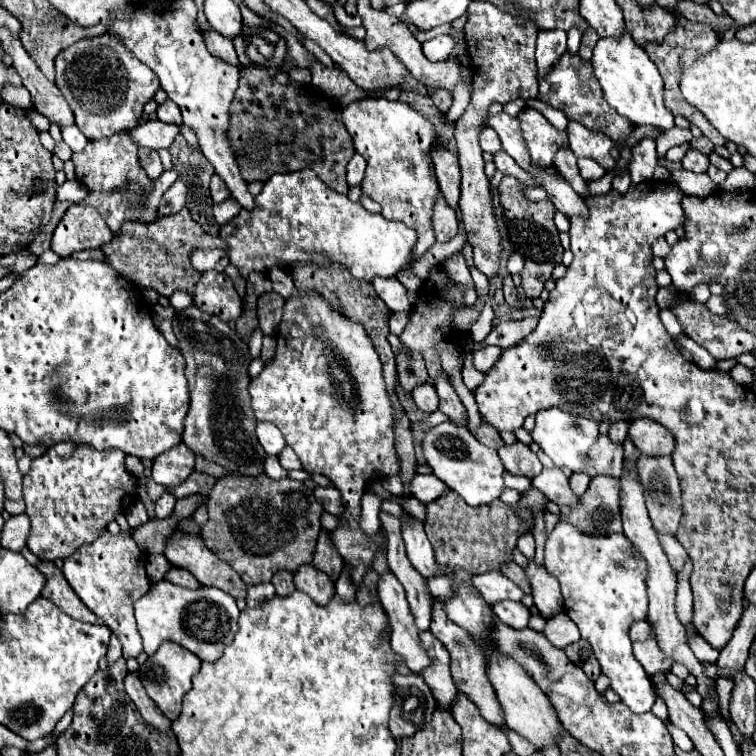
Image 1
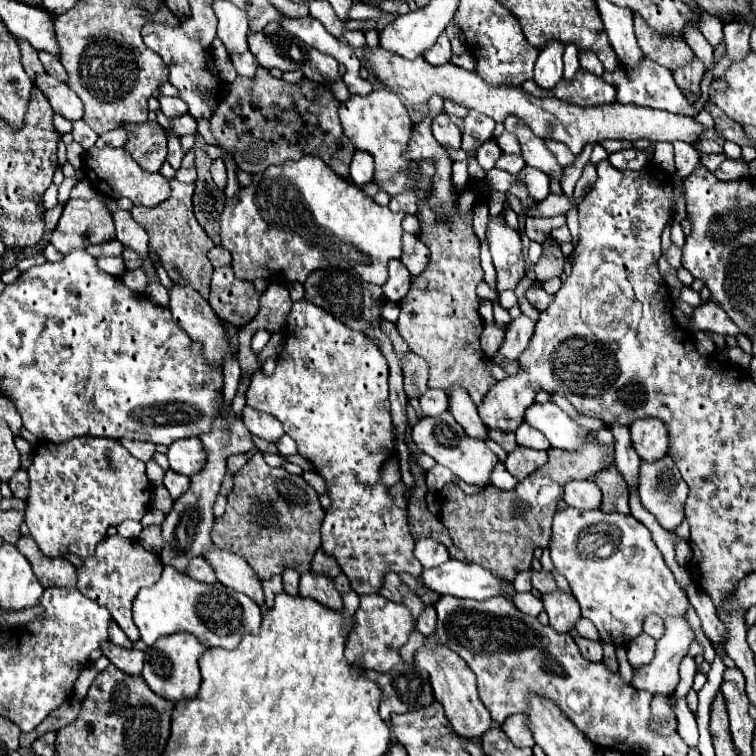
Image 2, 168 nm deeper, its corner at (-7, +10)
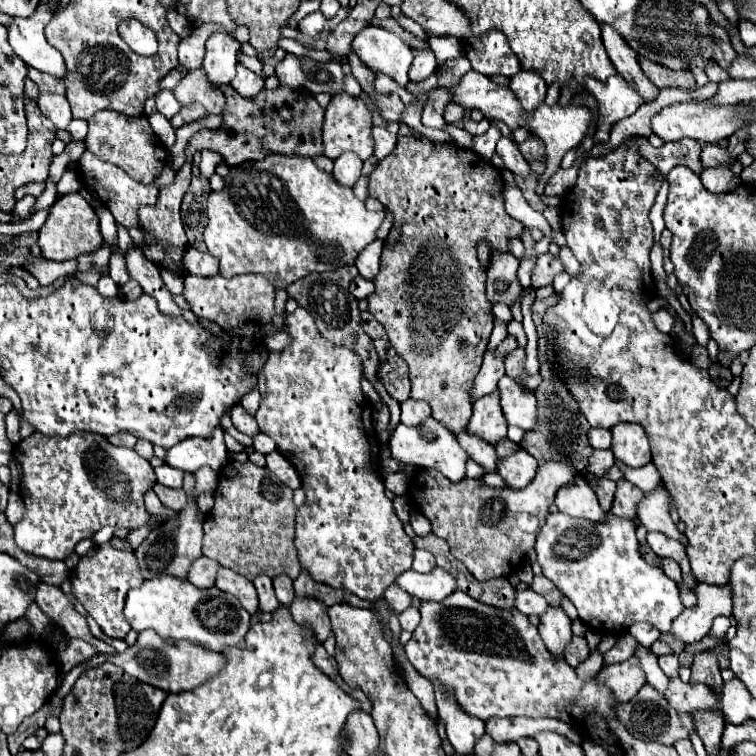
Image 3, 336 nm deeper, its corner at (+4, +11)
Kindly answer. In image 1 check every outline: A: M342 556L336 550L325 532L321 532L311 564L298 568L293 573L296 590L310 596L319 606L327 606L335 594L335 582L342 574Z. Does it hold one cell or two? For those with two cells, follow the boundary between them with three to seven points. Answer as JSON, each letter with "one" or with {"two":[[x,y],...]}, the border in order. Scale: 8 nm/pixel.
{"A":{"two":[[310,565],[322,570],[334,582]]}}

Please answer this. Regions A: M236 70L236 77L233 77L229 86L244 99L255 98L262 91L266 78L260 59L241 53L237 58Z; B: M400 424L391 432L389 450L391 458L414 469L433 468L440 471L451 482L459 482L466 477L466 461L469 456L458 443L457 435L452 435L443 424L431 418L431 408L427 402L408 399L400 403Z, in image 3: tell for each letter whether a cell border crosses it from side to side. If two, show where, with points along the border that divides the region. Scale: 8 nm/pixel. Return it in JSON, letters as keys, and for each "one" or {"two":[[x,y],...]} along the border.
{"A":{"two":[[237,63],[242,64],[264,79]]},"B":{"two":[[430,417],[419,425],[409,426],[401,423]]}}

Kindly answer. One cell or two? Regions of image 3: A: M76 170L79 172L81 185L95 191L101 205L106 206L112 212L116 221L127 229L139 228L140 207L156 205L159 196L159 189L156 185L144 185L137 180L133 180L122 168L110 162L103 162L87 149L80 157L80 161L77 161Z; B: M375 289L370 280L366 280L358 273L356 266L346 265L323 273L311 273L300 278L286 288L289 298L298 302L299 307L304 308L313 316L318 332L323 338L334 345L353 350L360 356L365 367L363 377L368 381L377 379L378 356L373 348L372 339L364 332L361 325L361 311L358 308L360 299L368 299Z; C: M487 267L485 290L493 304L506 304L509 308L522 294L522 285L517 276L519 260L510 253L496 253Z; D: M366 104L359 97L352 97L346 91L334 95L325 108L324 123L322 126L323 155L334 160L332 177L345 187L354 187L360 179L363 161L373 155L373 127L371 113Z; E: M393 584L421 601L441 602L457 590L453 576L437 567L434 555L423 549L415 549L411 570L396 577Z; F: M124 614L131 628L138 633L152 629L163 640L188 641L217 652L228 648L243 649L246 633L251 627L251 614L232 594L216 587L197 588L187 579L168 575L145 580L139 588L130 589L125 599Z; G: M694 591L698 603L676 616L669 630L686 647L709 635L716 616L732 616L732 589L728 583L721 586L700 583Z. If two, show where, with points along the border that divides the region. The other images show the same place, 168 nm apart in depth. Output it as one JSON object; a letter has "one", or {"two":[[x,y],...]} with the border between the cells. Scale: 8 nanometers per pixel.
{"A":"one","B":{"two":[[358,273],[349,282],[348,287],[357,301]]},"C":"one","D":{"two":[[334,160],[345,151],[352,151],[363,160]]},"E":{"two":[[436,568],[426,573],[411,570]]},"F":"one","G":"one"}

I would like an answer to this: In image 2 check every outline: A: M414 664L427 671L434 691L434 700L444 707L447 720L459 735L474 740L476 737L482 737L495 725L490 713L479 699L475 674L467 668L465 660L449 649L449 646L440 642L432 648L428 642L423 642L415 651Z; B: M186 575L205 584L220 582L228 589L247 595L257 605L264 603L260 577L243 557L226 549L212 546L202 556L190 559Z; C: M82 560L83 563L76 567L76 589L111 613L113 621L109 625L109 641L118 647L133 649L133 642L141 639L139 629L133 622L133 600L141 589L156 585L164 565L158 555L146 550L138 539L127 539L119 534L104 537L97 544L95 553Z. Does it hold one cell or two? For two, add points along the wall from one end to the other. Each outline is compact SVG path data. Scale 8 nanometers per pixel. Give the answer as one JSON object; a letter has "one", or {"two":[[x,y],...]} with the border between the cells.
{"A":"one","B":{"two":[[202,555],[211,568],[218,581]]},"C":{"two":[[113,620],[123,631],[133,641]]}}

